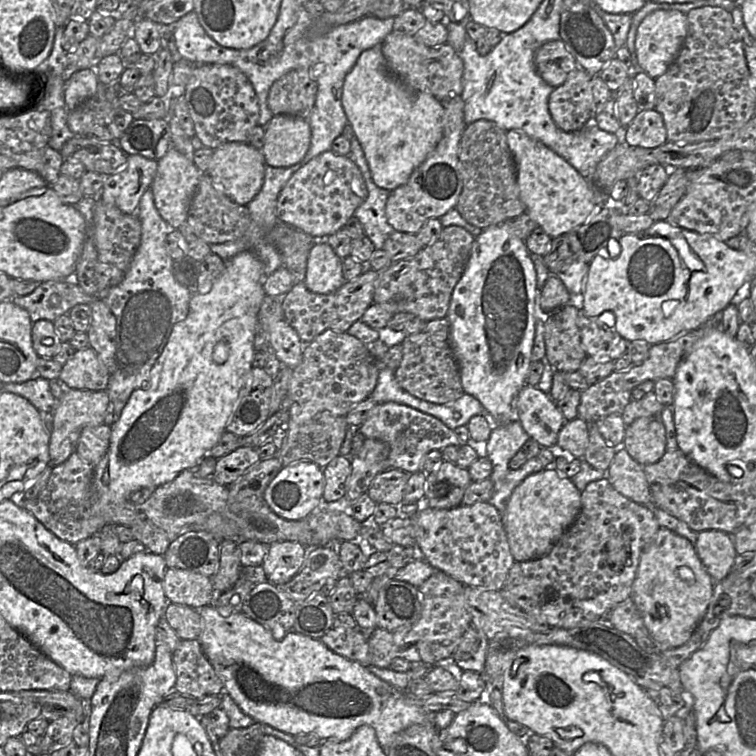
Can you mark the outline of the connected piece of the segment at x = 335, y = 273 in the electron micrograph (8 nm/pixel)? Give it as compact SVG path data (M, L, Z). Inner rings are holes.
M325 239L316 240L309 252L304 284L314 293L336 291L346 282L342 262Z

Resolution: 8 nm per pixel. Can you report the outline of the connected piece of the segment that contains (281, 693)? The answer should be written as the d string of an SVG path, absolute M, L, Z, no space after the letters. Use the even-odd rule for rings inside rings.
M213 604L194 609L200 613L203 622L199 641L223 683L224 691L255 722L293 736L299 733L315 734L322 740L339 741L349 739L358 727L368 725L375 730L377 740L384 749L408 727L432 722L432 713L435 712L424 711L407 698L405 691L382 681L360 663L334 653L321 640L294 630L287 631L282 639L275 639L270 630L243 612L223 617Z

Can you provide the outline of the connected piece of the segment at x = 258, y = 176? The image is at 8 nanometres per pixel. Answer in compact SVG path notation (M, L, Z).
M227 142L213 151L207 174L214 184L232 201L247 205L260 192L264 183L266 162L261 150L249 143Z

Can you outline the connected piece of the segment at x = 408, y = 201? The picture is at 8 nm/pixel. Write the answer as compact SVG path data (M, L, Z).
M462 96L440 102L444 107L443 135L426 160L411 174L408 182L391 191L386 202L386 217L395 231L416 234L431 218L440 218L457 205L463 188L458 156L461 136L467 126L464 121Z

